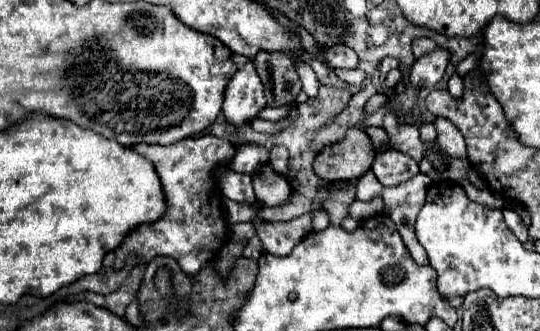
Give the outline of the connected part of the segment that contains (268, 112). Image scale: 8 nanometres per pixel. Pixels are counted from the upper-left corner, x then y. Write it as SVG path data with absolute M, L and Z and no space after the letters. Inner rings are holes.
M292 103L288 106L271 107L266 106L258 115L259 119L276 122L287 116L292 109L298 107L297 103Z

